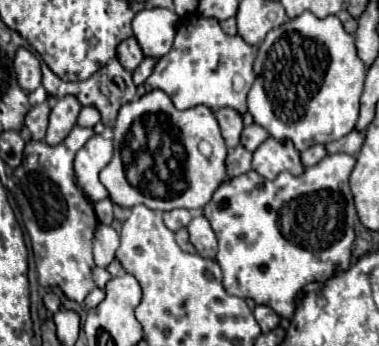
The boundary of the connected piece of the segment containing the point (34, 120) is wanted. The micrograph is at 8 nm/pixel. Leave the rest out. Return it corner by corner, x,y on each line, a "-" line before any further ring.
41,103
37,107
33,107
27,115
25,115
25,127
29,129
31,139
35,141
43,141
45,139
45,131
47,131
47,121
49,119
49,105

